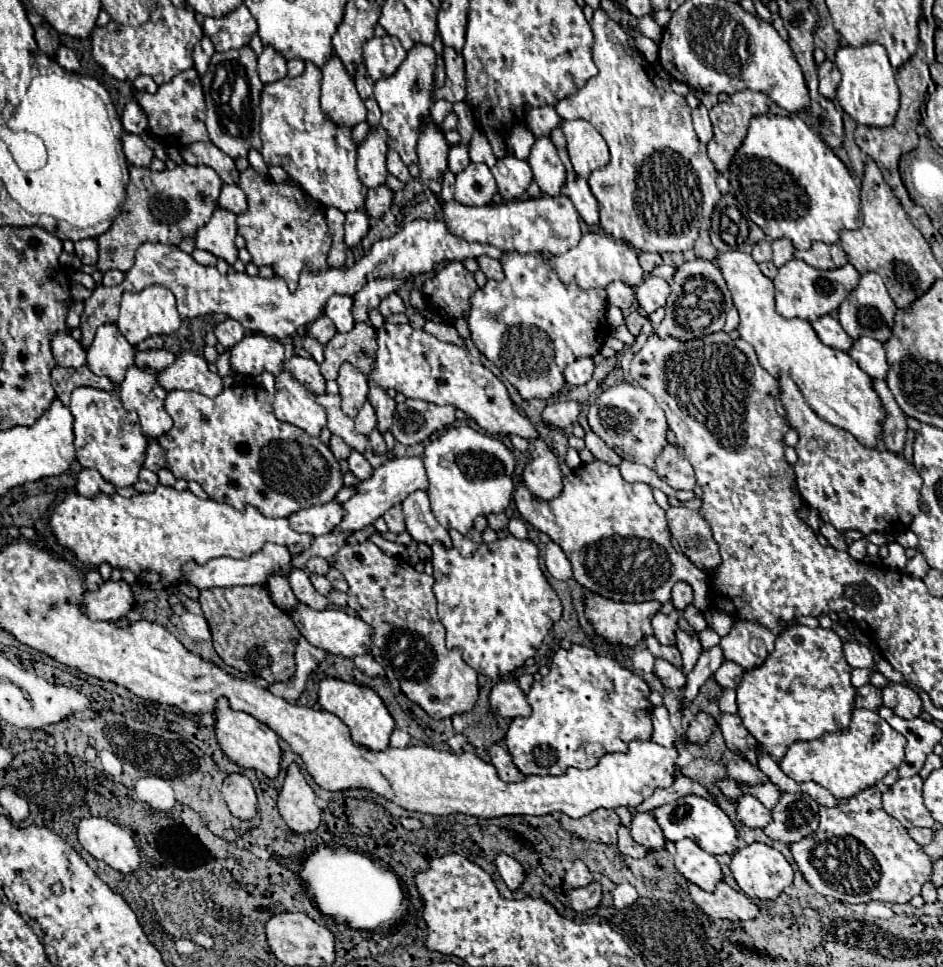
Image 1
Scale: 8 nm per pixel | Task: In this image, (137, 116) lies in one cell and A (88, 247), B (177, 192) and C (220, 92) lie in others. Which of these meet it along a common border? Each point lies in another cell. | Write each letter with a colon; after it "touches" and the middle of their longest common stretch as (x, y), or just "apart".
A: apart
B: apart
C: apart

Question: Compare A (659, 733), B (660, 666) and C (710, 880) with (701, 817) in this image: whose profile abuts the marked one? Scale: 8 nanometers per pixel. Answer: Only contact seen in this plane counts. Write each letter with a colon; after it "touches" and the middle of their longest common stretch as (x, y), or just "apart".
A: apart
B: apart
C: touches (697, 845)

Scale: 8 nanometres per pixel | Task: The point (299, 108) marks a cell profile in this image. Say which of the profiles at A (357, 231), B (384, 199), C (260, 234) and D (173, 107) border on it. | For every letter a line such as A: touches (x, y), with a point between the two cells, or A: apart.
A: touches (354, 210)
B: touches (365, 199)
C: touches (308, 193)
D: apart

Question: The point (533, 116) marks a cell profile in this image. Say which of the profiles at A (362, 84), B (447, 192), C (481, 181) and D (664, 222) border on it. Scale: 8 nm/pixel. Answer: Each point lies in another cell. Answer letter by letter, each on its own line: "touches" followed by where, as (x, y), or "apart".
A: apart
B: apart
C: apart
D: touches (557, 113)

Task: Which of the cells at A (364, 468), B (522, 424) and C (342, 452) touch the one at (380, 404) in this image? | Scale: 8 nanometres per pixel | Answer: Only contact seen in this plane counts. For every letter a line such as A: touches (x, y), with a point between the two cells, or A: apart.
A: apart
B: touches (377, 384)
C: apart

